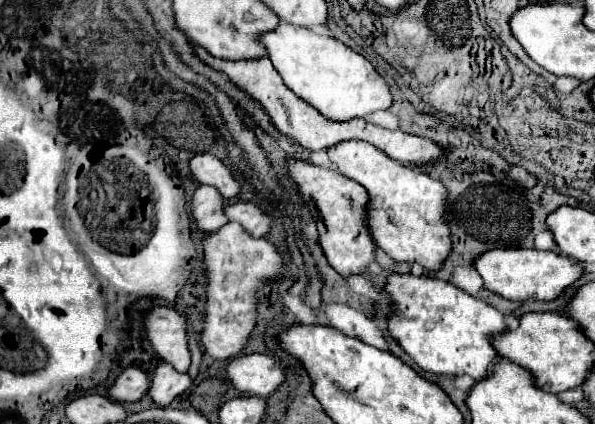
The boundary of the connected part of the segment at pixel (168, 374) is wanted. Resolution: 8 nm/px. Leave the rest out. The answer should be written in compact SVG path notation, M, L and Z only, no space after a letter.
M162 363L154 375L148 389L152 401L160 407L170 405L176 397L180 397L192 385L192 377L188 373L178 373L172 365Z

